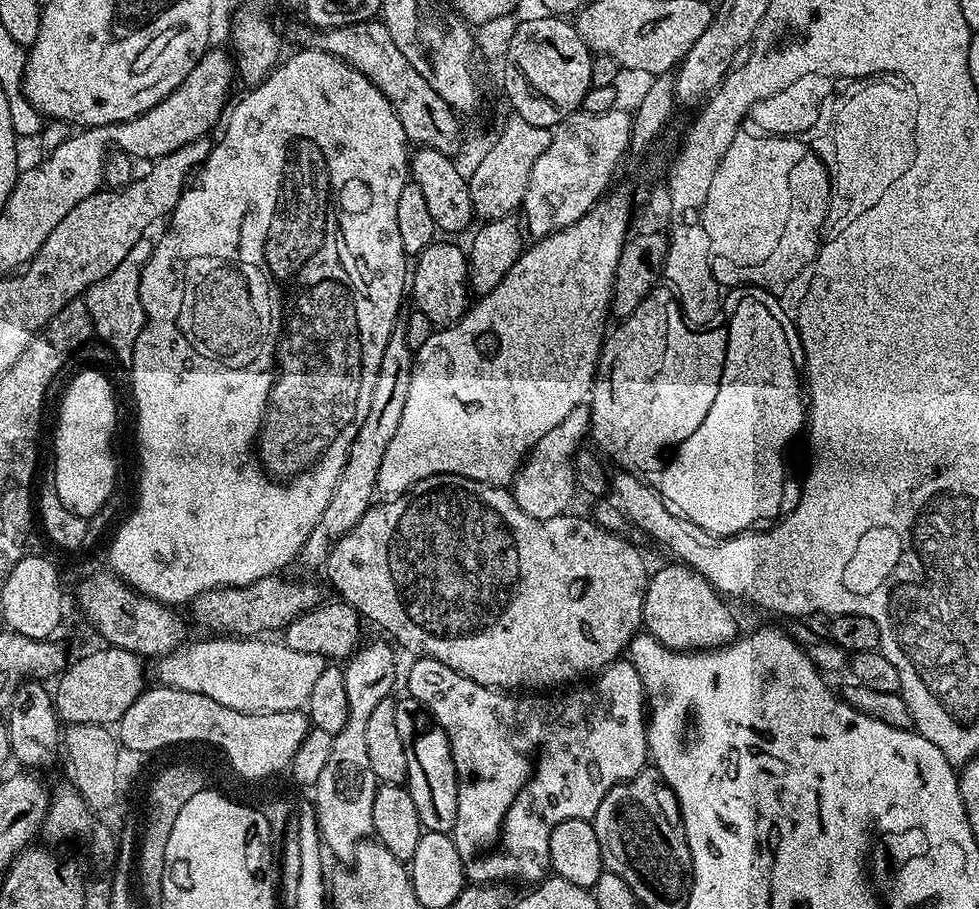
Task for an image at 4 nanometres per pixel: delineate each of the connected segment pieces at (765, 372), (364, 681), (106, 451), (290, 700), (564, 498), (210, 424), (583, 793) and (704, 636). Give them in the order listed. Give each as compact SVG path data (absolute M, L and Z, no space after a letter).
M731 312L729 321L726 324L728 336L736 336L736 332L760 332L760 336L772 336L772 340L752 340L752 344L736 344L736 340L728 340L725 366L714 404L707 411L702 424L675 447L670 466L662 470L662 482L658 489L665 504L680 504L678 508L687 513L689 524L717 538L747 532L759 525L756 524L759 520L771 521L781 515L784 451L796 440L792 432L801 435L796 424L803 428L806 424L802 380L792 380L792 360L788 360L788 344L784 344L780 324L776 324L768 312Z
M384 640L374 641L369 648L361 647L343 665L348 703L346 726L334 733L330 758L322 774L318 774L318 782L314 786L320 839L329 853L332 851L338 859L344 860L340 862L351 861L356 853L356 845L373 835L374 794L378 781L374 770L370 770L370 757L366 751L366 725L374 706L389 699L393 695L392 687L396 684L396 656L388 649L389 641Z
M88 368L68 384L60 400L60 421L56 424L56 484L54 490L62 498L62 506L74 514L93 518L116 488L116 460L112 457L112 435L116 432L116 392L100 372Z
M264 638L208 639L212 640L200 640L197 644L188 642L175 652L161 655L156 668L156 676L160 679L157 681L166 688L206 694L206 698L214 698L214 702L239 712L295 712L307 705L310 690L314 690L314 682L326 667L325 657L290 650L283 642L260 640Z
M581 406L570 410L546 438L538 438L538 442L528 455L524 457L524 463L516 471L516 475L510 485L512 497L535 520L545 520L555 516L565 515L569 511L569 504L576 495L577 482L574 469L574 459L577 452L581 451L580 444L589 435L591 414L587 407Z
M301 47L288 61L277 63L272 73L255 85L236 104L236 109L229 111L224 133L212 145L212 153L205 158L194 183L184 189L182 198L176 209L170 213L167 221L168 229L164 237L155 241L155 248L150 254L141 272L141 302L145 310L146 322L138 335L134 346L132 363L132 400L136 403L136 440L140 443L140 501L136 504L136 512L128 516L128 521L116 532L112 545L108 548L108 560L111 571L119 576L130 588L151 600L158 600L169 606L187 605L196 599L199 592L208 592L212 588L241 588L250 582L258 582L267 576L277 575L288 563L295 561L300 555L300 548L310 538L310 530L322 518L322 510L330 503L330 494L334 494L334 486L342 474L342 466L348 457L350 446L362 426L366 422L366 414L370 410L370 394L374 394L374 382L382 362L382 350L386 350L386 342L393 328L397 327L396 315L400 312L400 303L406 300L406 285L410 280L410 257L402 246L402 237L398 234L398 198L402 195L402 186L410 183L410 141L398 120L398 114L392 109L391 102L374 82L364 77L358 69L336 56L322 50Z
M416 658L413 661L413 664L408 668L407 695L413 700L419 700L428 709L432 719L444 728L450 742L450 750L456 767L456 780L460 783L458 786L458 818L450 835L458 846L458 854L464 863L464 875L469 881L509 882L508 880L532 880L531 882L539 882L545 879L550 872L548 855L550 854L550 834L554 830L554 826L563 820L591 821L607 792L620 781L629 780L637 776L639 772L645 771L646 765L649 763L644 683L638 678L638 670L634 670L634 666L626 658L612 661L591 682L584 682L579 686L557 691L555 694L513 694L508 690L487 688L462 674L458 674L454 670L450 670L450 666L446 666L437 660Z
M671 562L665 568L651 573L648 578L648 589L644 599L643 627L659 644L668 648L675 648L677 652L690 652L693 650L707 650L721 648L723 644L731 644L738 635L736 620L732 617L730 609L724 605L725 597L713 588L711 582L700 573L695 572L683 562Z

